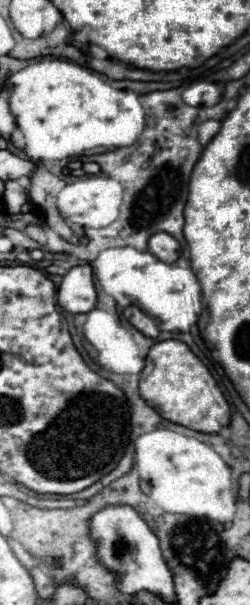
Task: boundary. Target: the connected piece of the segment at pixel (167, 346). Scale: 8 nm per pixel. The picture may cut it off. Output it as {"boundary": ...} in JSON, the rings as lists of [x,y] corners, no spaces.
{"boundary":[[[165,340],[151,346],[141,372],[139,392],[161,418],[197,432],[217,434],[231,422],[229,404],[217,382],[209,374],[207,366],[181,340]]]}

